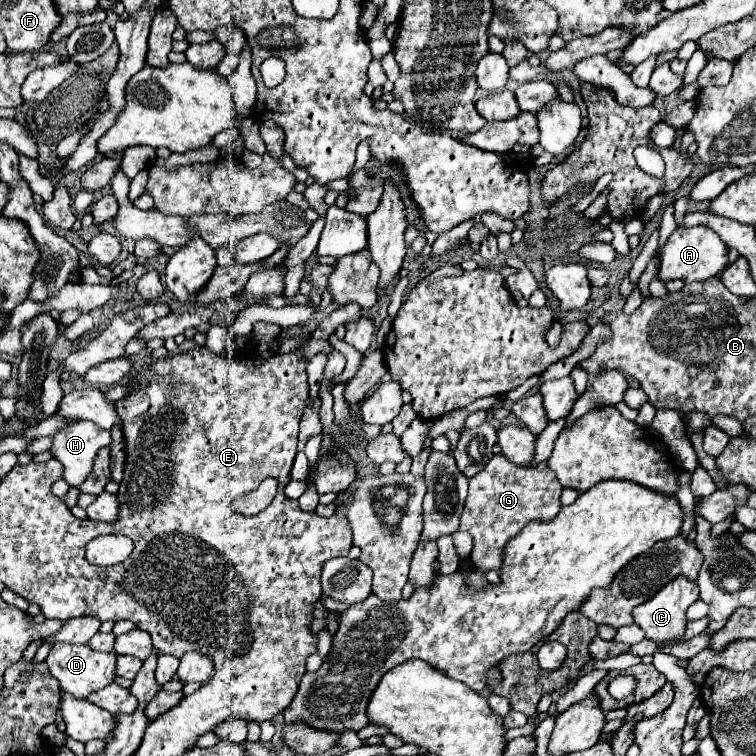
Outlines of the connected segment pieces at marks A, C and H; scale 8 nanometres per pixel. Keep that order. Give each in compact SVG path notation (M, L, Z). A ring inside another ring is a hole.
M678 227L664 247L658 249L658 271L656 277L660 283L670 283L670 281L684 281L684 283L694 283L694 281L706 281L708 277L720 275L720 271L728 265L726 257L726 243L708 227Z
M676 577L668 585L664 585L664 589L660 589L654 597L650 597L648 601L644 601L632 611L634 623L640 625L640 629L646 633L646 639L650 641L668 641L668 639L682 637L686 629L684 613L696 599L698 599L696 583L688 581L686 577Z
M76 421L52 435L50 453L64 465L64 479L68 485L78 487L92 471L98 449L110 443L110 431L96 427L92 421Z

